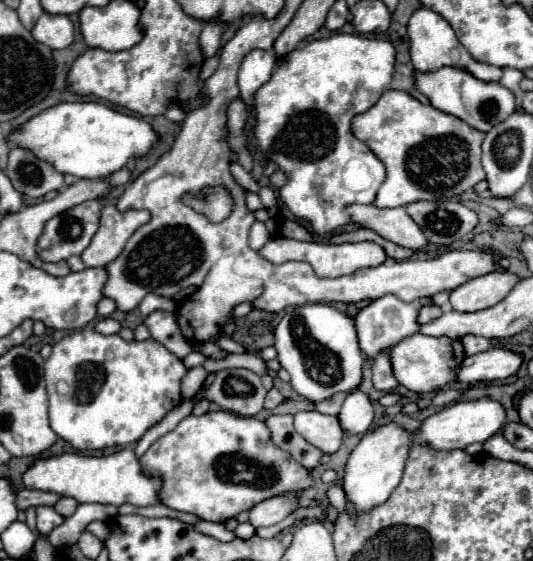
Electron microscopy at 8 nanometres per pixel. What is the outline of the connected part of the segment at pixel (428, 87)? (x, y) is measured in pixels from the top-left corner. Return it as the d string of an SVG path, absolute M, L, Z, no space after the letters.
M440 67L436 71L414 71L412 79L418 93L422 93L432 107L444 113L450 113L454 117L460 117L470 127L484 133L488 133L494 125L502 123L516 109L516 97L510 89L494 81L484 83L460 67Z

